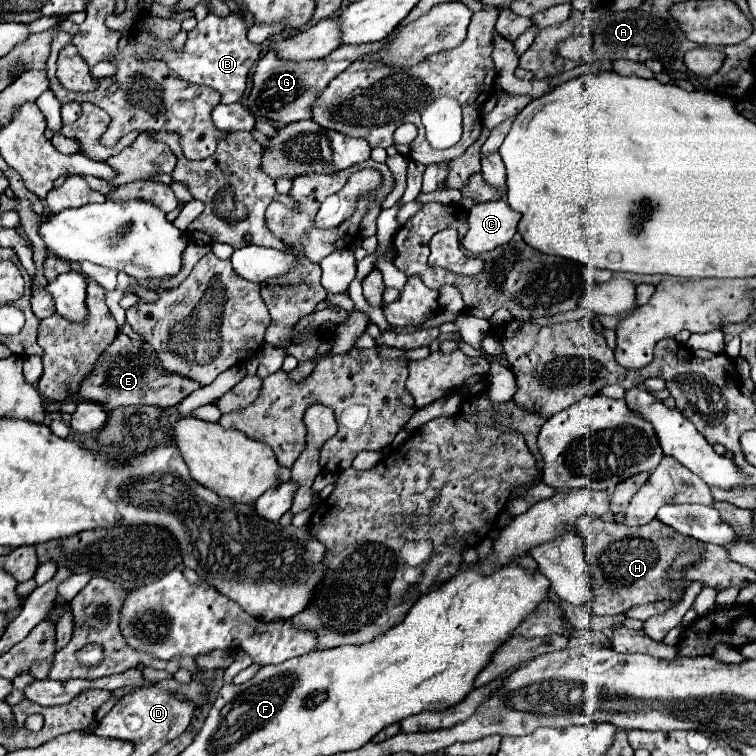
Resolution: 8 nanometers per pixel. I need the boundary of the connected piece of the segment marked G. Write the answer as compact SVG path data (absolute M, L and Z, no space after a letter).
M267 52L257 64L253 72L253 88L247 98L247 106L251 114L257 118L273 120L277 126L287 126L291 122L307 120L311 116L313 100L327 88L327 84L339 76L349 62L289 62L277 58L273 52Z

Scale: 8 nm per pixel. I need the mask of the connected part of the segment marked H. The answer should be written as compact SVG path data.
M583 516L577 522L577 530L583 538L587 570L591 576L593 614L623 614L633 606L657 602L663 598L675 604L681 602L683 592L671 590L663 580L675 554L687 544L687 538L681 538L679 532L667 528L657 518L645 526L631 528L617 522L603 522L601 518L591 520L589 516Z

